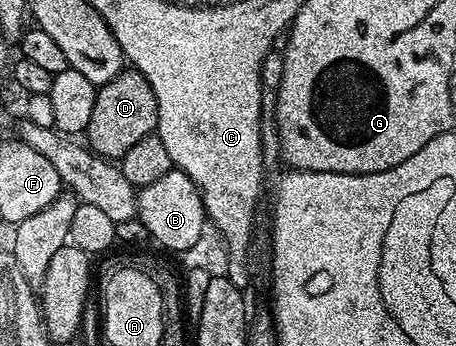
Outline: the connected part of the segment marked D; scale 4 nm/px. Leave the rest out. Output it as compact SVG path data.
M123 68L108 84L97 87L96 105L92 107L92 120L84 135L89 149L99 157L120 160L124 152L136 140L144 140L158 128L158 105L152 84L140 71Z

